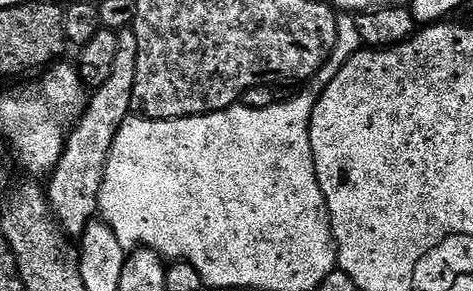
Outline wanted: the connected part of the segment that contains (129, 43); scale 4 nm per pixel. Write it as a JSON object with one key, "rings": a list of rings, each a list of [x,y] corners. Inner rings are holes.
{"rings":[[[131,28],[120,31],[117,39],[119,52],[115,55],[115,65],[107,84],[92,91],[86,101],[84,114],[78,118],[65,139],[65,150],[59,156],[59,164],[47,178],[47,197],[53,217],[57,219],[62,231],[73,240],[80,239],[87,224],[94,221],[98,213],[97,201],[109,149],[115,142],[119,128],[133,110],[135,60],[139,60],[139,40],[135,40],[135,32]]]}

